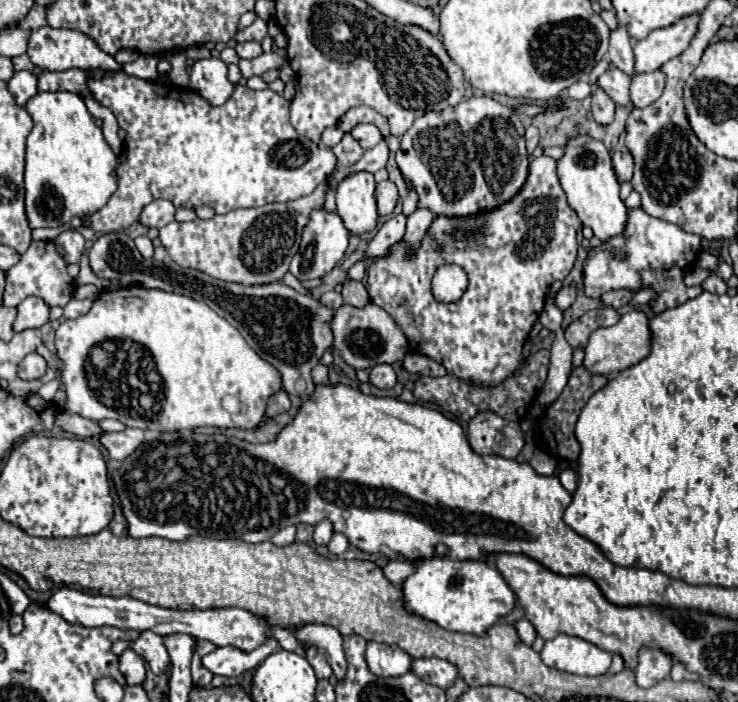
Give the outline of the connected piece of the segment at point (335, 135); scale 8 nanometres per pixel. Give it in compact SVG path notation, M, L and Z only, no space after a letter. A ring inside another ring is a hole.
M328 127L328 129L322 133L322 143L324 143L326 147L334 147L334 145L342 139L342 135L344 135L344 131L340 131L338 127Z

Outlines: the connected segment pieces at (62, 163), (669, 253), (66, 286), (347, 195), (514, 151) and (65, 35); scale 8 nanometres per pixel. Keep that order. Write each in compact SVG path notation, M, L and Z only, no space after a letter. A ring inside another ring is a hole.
M38 91L28 99L24 109L34 121L34 129L26 141L24 188L25 209L30 227L58 227L58 223L68 225L70 217L84 215L88 211L98 211L116 191L114 171L118 167L118 157L108 147L102 129L94 123L82 97L68 91Z
M642 207L628 209L628 223L624 231L616 237L602 241L598 247L588 251L582 265L584 273L584 293L598 299L612 289L638 291L642 287L652 289L658 297L650 301L654 313L668 307L680 305L684 299L700 293L700 287L684 285L686 271L696 263L700 253L700 237L682 231L680 227L648 215Z
M32 241L28 251L22 255L22 259L6 271L6 291L4 291L4 305L16 307L20 301L24 301L30 295L42 297L50 307L60 305L64 307L72 299L74 281L70 279L66 271L64 257L56 251L52 241Z
M356 171L338 183L336 193L338 215L350 233L362 235L376 227L378 211L374 199L374 175Z
M472 97L456 107L446 107L440 113L428 113L402 135L396 163L406 179L412 181L420 195L420 207L428 207L434 215L474 215L480 209L492 209L496 203L506 203L520 191L528 177L528 153L524 145L524 125L520 117L492 97Z
M40 27L34 29L28 39L28 57L32 63L46 71L68 71L68 69L104 69L104 71L116 71L122 69L120 63L114 61L112 55L104 53L98 43L84 35L82 31L72 29L52 29L52 27Z

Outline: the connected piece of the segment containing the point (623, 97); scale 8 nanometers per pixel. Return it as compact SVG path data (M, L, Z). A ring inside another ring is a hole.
M612 67L602 77L598 77L596 87L606 91L606 95L616 105L628 105L630 103L630 77L624 75L620 69Z

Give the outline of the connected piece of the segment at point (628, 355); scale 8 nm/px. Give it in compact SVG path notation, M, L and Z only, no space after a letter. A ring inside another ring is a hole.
M630 311L630 313L622 315L616 325L600 327L600 329L590 333L588 345L584 349L586 357L584 357L582 365L584 365L586 371L598 373L598 375L618 373L622 369L628 369L628 367L636 365L640 359L644 359L644 355L648 355L648 339L650 339L648 317L640 311Z

